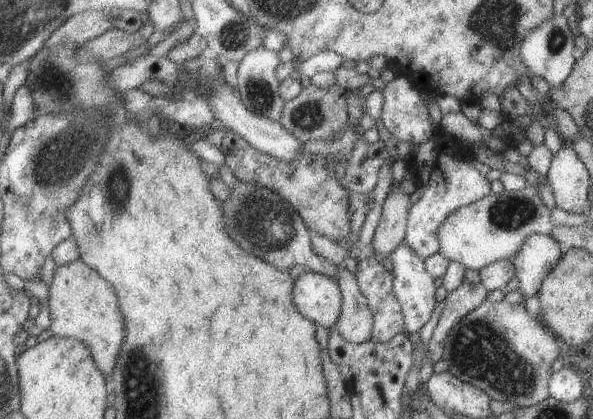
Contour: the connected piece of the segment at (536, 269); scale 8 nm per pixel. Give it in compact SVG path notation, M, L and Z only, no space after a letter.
M534 233L524 241L512 258L515 276L520 281L518 289L524 298L539 293L542 282L562 255L560 245L551 235Z

